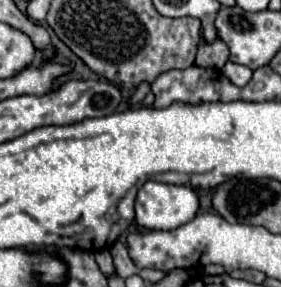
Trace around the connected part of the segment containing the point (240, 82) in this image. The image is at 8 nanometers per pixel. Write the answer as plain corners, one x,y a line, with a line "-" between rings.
228,62
228,64
222,68
222,72
224,72
224,76
226,76
232,84
236,84
236,86
246,86
246,84
250,82
250,78
252,78
252,70
250,70
250,68
244,68
244,66
232,64
232,62

